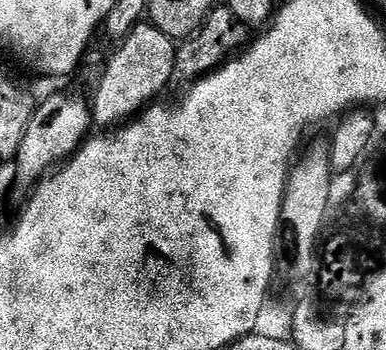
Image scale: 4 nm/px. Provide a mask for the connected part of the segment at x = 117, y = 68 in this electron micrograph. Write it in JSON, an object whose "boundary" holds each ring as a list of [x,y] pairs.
{"boundary":[[[144,21],[125,37],[115,51],[115,56],[107,63],[103,76],[99,79],[99,88],[93,99],[93,119],[100,128],[109,129],[122,121],[134,117],[166,89],[173,80],[175,68],[176,40],[165,37],[161,29]]]}

